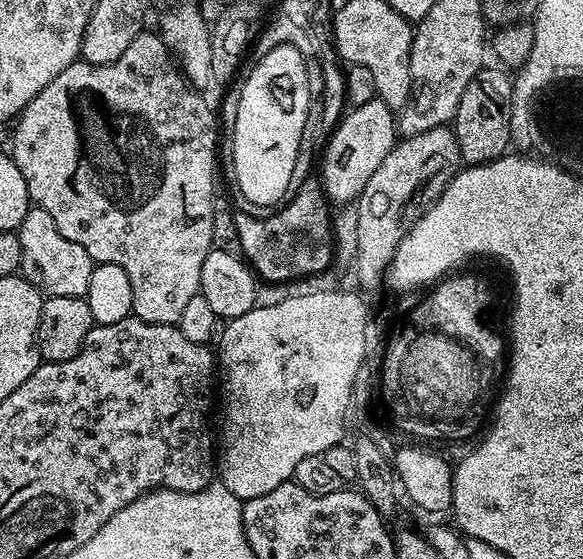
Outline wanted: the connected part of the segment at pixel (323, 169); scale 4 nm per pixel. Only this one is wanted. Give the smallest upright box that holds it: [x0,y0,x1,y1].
[318,98,398,205]

